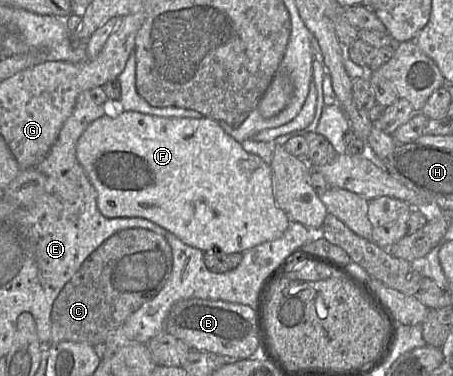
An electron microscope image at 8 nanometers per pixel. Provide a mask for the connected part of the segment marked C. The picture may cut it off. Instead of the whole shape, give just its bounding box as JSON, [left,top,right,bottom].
[48,228,172,347]

